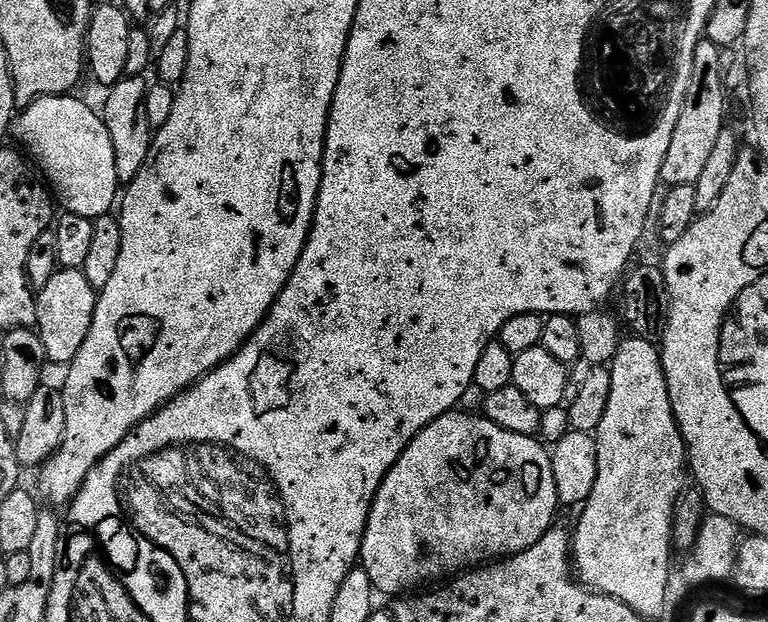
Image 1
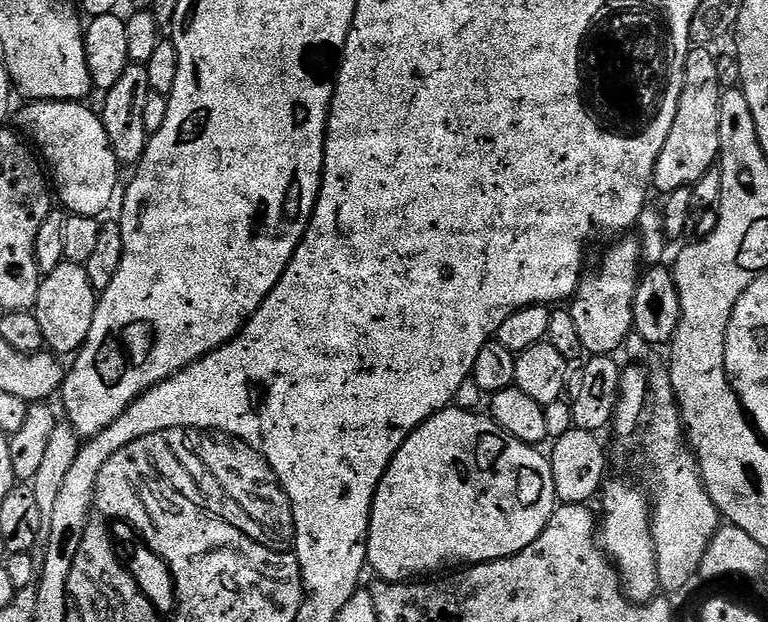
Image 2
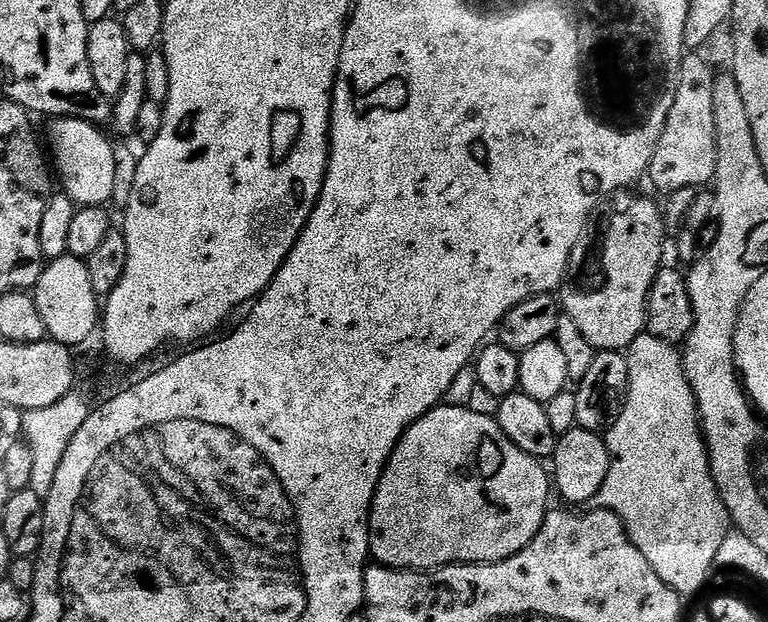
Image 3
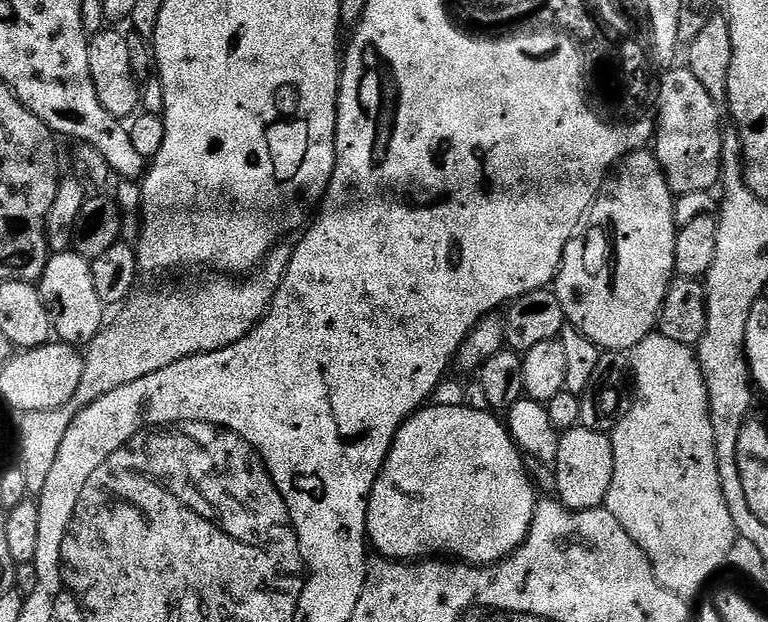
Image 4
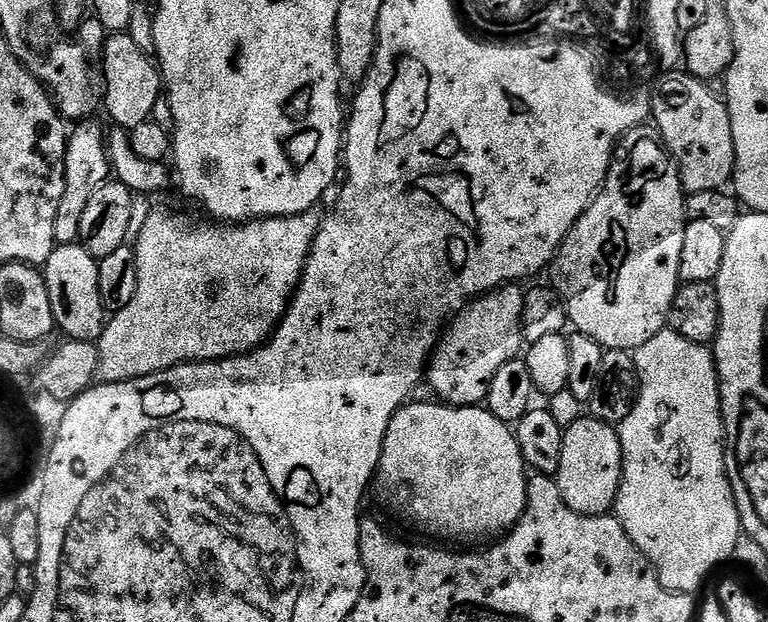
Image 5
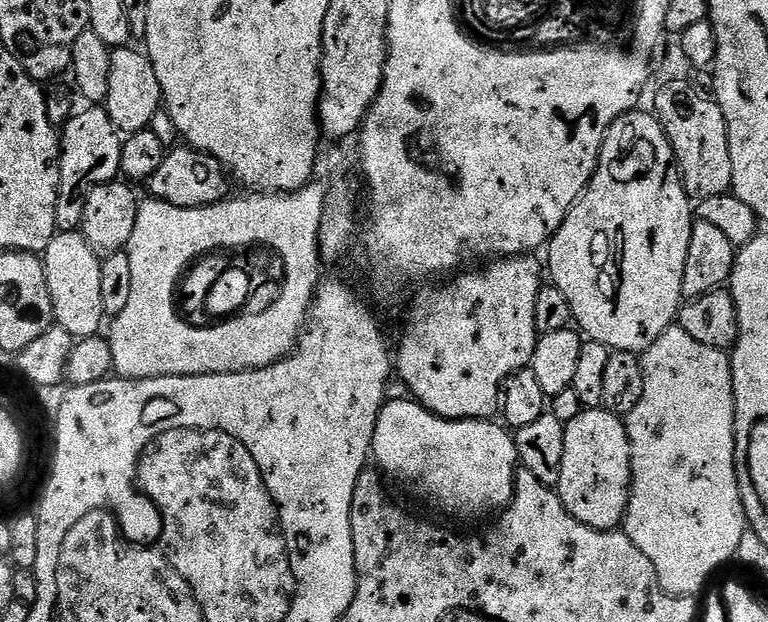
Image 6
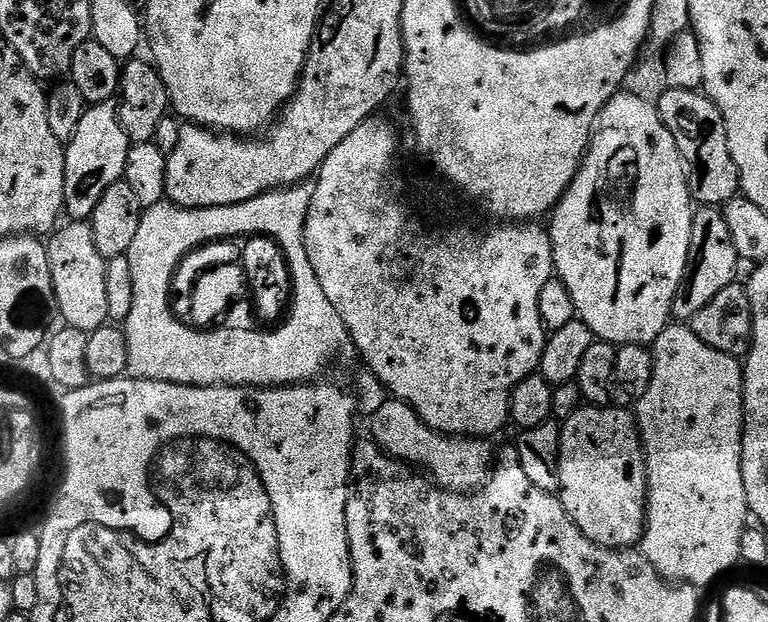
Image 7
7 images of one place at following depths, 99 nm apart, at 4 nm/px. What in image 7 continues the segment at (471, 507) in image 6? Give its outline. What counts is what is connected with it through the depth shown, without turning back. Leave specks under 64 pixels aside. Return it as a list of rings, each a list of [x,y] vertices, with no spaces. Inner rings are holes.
[[[385,399],[384,405],[371,413],[370,420],[372,420],[371,439],[389,456],[394,456],[409,466],[428,468],[424,469],[427,475],[449,492],[470,493],[484,487],[494,467],[494,448],[488,445],[491,443],[487,439],[441,436],[439,432],[433,432],[428,428],[426,422],[418,418],[416,411],[401,400]]]

